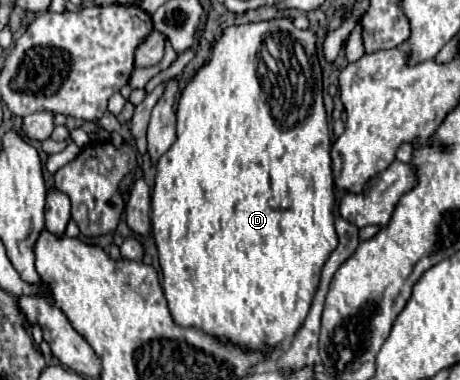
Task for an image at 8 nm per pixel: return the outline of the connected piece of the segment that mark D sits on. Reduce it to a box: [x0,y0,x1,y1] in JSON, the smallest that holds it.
[152,18,338,350]

